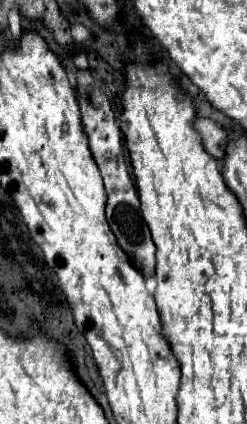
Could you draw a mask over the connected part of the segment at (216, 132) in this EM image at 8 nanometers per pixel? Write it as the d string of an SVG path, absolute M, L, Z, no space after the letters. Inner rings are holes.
M196 116L192 120L194 130L202 136L202 144L206 148L206 152L210 156L214 156L216 160L220 160L224 156L224 144L226 144L226 130L222 126L218 126L216 122L208 120L208 118L200 118Z

